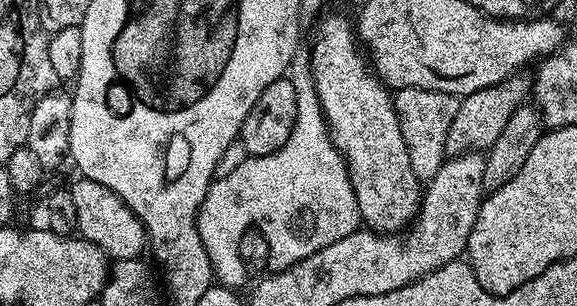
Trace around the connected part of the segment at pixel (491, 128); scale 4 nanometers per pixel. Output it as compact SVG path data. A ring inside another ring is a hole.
M528 71L516 72L495 86L487 86L487 90L475 90L475 94L460 97L461 105L455 110L455 122L451 122L451 130L447 138L446 153L450 157L460 156L462 152L488 150L503 134L503 126L511 119L511 114L519 110L530 99L535 88L535 80Z

